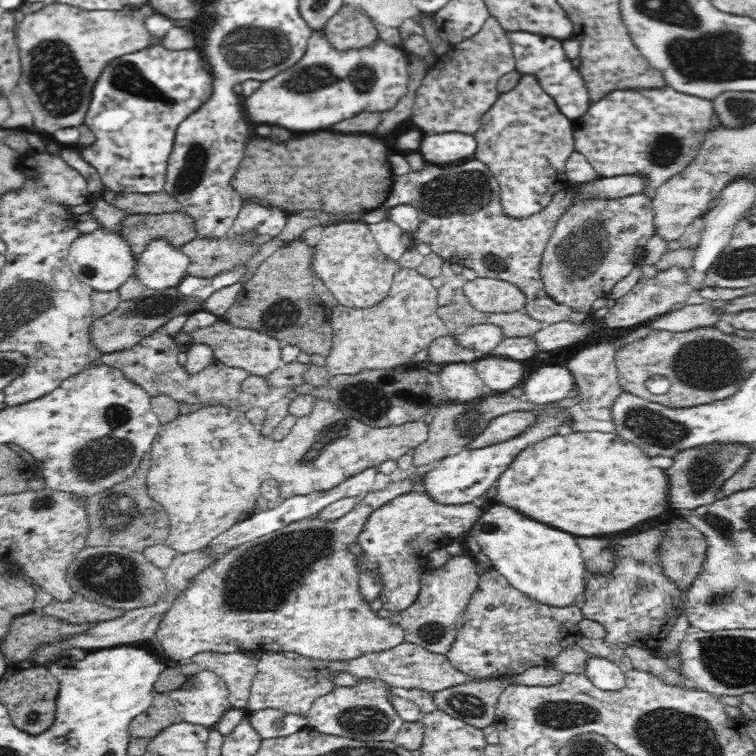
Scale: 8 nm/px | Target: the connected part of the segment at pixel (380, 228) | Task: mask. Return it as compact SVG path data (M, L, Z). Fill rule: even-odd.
M389 217L378 224L370 225L369 228L377 246L380 247L381 254L389 259L396 261L414 244L411 234L402 231Z

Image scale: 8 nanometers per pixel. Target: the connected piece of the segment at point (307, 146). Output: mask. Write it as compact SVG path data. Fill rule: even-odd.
M296 132L296 136L288 136L288 140L268 140L266 152L264 136L248 134L243 150L240 167L229 182L234 192L244 202L280 208L287 214L306 209L326 211L332 216L367 213L384 204L393 184L394 175L388 166L392 148L388 148L388 140L380 140L380 136ZM296 190L298 194L292 194Z

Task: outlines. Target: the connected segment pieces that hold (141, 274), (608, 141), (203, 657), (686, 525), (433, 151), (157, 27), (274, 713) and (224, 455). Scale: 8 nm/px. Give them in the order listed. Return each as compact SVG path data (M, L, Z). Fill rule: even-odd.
M154 239L136 255L134 274L146 289L164 291L177 288L184 280L188 262L184 252L168 243L168 239Z
M667 84L656 88L613 89L600 100L590 103L584 116L572 121L574 150L587 158L599 176L644 176L646 190L643 194L653 198L659 187L680 175L695 160L706 132L712 128L714 113L710 100L678 92Z
M200 652L188 662L200 665L204 671L211 671L220 676L228 689L228 701L231 706L248 713L250 684L257 674L259 660L242 652Z
M672 520L666 526L664 538L656 550L664 575L672 583L690 584L701 571L706 558L707 540L705 536L688 521ZM674 560L678 560L684 572L674 572Z
M448 132L444 136L436 133L428 134L420 144L420 152L425 160L428 161L428 164L441 167L465 162L466 158L468 160L474 158L477 149L477 142L474 136L468 136L466 133L460 134L460 132Z
M154 12L153 15L145 18L144 26L145 30L150 34L150 44L144 49L138 50L138 52L118 56L118 58L114 58L112 62L108 62L108 64L104 66L104 72L102 72L100 80L98 80L96 86L94 86L92 102L90 102L90 108L88 108L88 114L86 114L86 122L84 122L84 124L94 132L96 142L94 142L92 146L88 146L88 148L82 148L82 146L80 146L80 149L82 150L82 158L84 158L88 164L92 164L97 172L100 172L100 179L102 180L102 184L104 184L106 191L114 192L116 194L122 192L152 194L163 191L167 184L167 165L171 153L173 152L172 146L174 146L174 136L176 136L176 128L178 128L178 124L183 120L186 120L191 114L194 114L194 112L196 112L212 96L212 75L204 69L200 55L196 52L196 49L175 50L163 47L162 40L164 36L166 36L167 32L174 26L172 19L169 19L158 12Z
M274 708L248 714L252 728L264 739L290 736L308 725L304 715L286 714Z
M315 398L314 406L312 406L312 412L308 416L297 418L294 422L293 427L290 429L289 434L280 441L274 440L271 436L263 436L259 426L253 425L252 422L248 421L245 412L235 410L230 407L224 407L223 405L212 405L204 407L203 409L191 412L188 415L178 415L174 420L161 425L161 428L151 446L151 463L149 469L146 471L147 479L147 494L153 501L155 500L158 504L161 504L166 511L166 516L169 517L169 536L165 540L165 544L172 546L178 554L198 551L200 548L206 547L208 542L212 542L218 534L226 532L230 526L234 526L238 521L244 520L251 516L252 508L259 505L258 499L260 494L260 485L265 480L272 481L275 486L280 490L281 500L287 499L288 497L298 495L307 495L311 492L322 492L323 490L330 490L338 486L340 482L364 472L367 468L377 467L386 460L398 460L400 456L404 456L410 448L416 448L419 444L422 444L427 440L429 426L424 423L423 420L408 422L406 424L400 424L400 426L384 426L376 428L368 426L363 422L360 422L357 418L346 416L333 402L329 400L322 400L321 398Z

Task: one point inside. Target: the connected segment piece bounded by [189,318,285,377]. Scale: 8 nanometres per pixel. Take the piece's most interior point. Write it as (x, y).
(255, 352)

